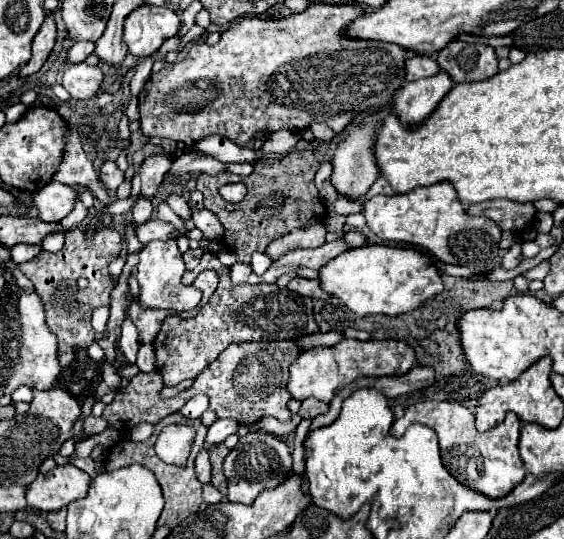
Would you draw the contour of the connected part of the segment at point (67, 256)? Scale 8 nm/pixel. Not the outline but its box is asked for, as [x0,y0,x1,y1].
[19,225,123,367]

